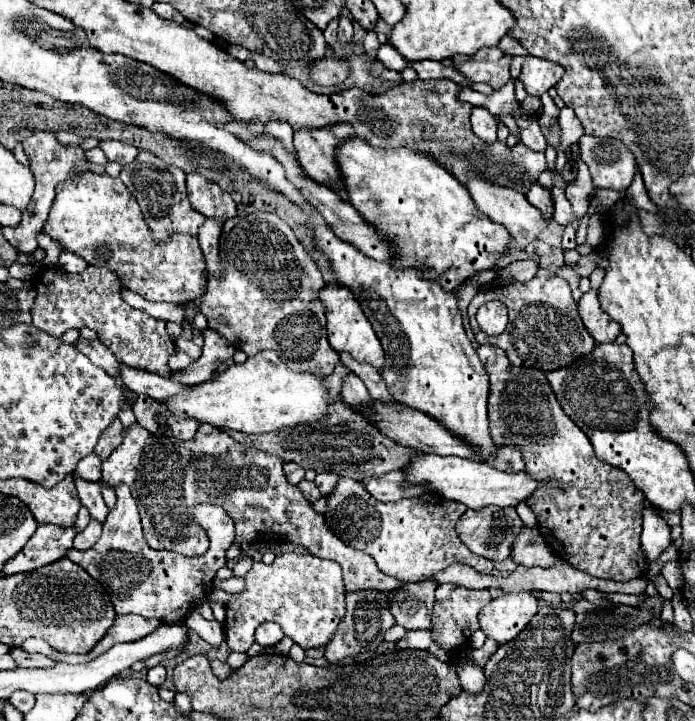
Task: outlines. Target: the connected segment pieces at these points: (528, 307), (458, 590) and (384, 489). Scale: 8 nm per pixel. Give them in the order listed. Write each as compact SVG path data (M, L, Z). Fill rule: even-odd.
M539 269L537 275L527 283L513 283L509 287L495 287L485 293L477 293L475 299L469 303L469 321L475 333L475 341L479 345L489 343L493 347L503 349L511 365L515 367L523 365L541 371L561 369L573 363L573 359L587 355L595 347L593 337L587 333L585 325L581 323L581 317L577 313L577 303L571 297L571 289L567 281L547 269ZM491 299L501 301L509 309L509 325L501 335L483 333L475 321L477 309Z
M453 583L439 585L435 593L435 607L433 607L433 629L431 631L409 631L401 641L395 643L395 647L429 651L437 659L449 661L451 657L457 657L459 651L469 645L467 641L471 633L479 629L477 615L489 601L491 601L491 593L487 589L465 589Z
M391 471L381 477L369 477L363 479L365 489L379 501L397 501L411 495L425 493L425 487L403 487L403 471Z

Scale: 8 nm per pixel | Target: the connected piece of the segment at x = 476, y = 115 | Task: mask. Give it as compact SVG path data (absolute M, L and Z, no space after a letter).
M473 107L471 125L473 125L475 135L479 139L483 139L485 143L495 143L497 141L497 121L485 107Z

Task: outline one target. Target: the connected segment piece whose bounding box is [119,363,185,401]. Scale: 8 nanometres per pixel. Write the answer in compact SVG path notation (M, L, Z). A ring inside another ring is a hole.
M119 363L119 377L123 379L125 387L137 395L147 395L157 401L165 401L167 397L179 395L185 387L179 383L173 383L171 379L159 377L155 373L149 373L145 369L129 367L125 363Z

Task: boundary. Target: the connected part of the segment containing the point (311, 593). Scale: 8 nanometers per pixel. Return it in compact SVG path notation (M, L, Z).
M283 553L275 557L271 565L265 563L253 563L253 569L245 575L245 591L239 595L233 595L233 599L227 603L227 619L225 619L225 641L231 651L245 653L253 645L253 633L255 629L265 623L273 621L279 623L283 633L291 637L301 649L317 649L325 647L331 637L337 631L337 625L345 617L345 585L343 585L343 573L341 565L335 561L319 559L315 555L297 555L297 553Z

